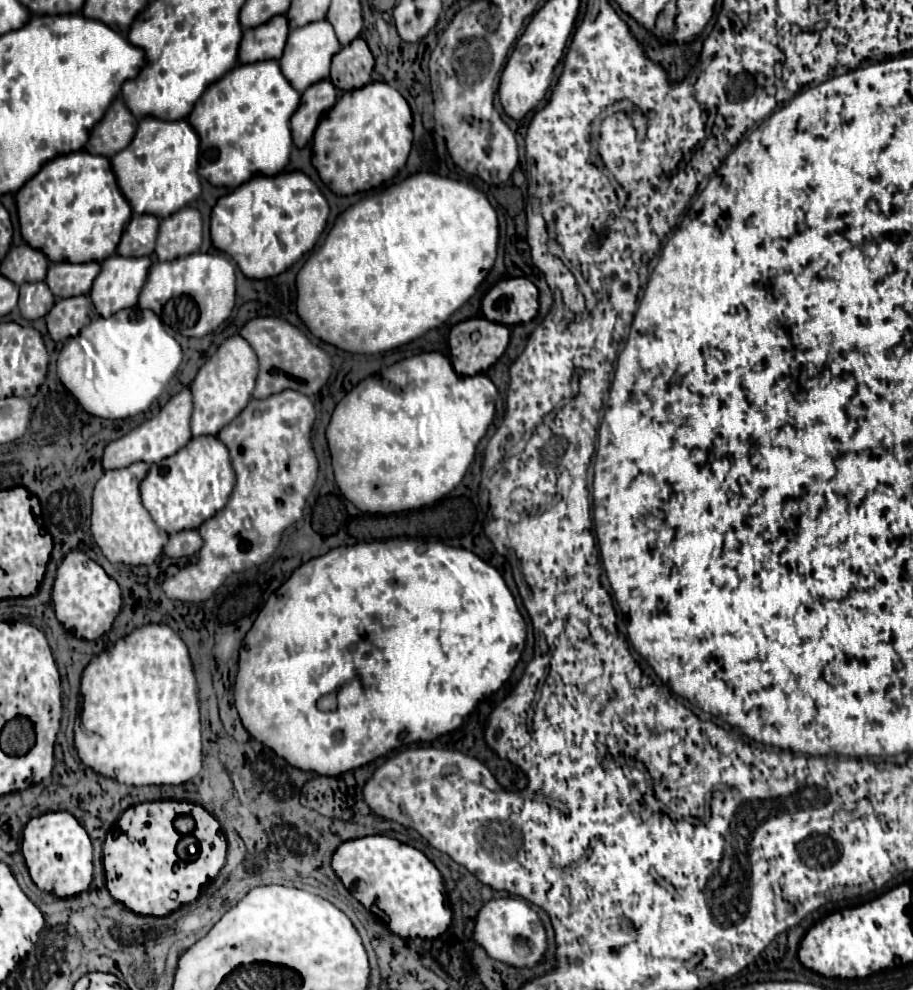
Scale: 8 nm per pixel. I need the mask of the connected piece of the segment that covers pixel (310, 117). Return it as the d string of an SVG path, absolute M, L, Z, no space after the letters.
M329 79L315 83L301 95L301 105L291 117L293 143L297 147L305 147L311 141L317 123L325 113L331 111L335 101L337 101L337 91Z

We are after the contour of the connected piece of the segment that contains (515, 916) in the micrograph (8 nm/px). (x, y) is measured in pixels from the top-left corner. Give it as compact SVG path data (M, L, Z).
M517 897L491 899L481 907L475 923L475 941L487 951L491 959L507 963L515 969L531 969L541 965L547 953L547 931L539 915L529 907L527 901Z

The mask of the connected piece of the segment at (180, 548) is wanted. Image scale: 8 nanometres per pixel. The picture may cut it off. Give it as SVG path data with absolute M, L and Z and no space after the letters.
M179 531L177 535L169 535L169 541L163 547L163 553L167 557L179 559L179 557L187 557L193 555L201 549L203 539L197 531Z

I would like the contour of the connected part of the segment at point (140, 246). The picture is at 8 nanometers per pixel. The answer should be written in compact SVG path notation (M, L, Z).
M133 215L121 237L117 253L123 257L151 255L155 249L157 229L159 219L155 215Z

